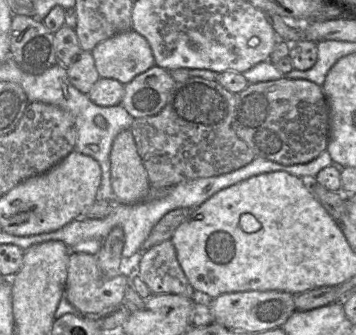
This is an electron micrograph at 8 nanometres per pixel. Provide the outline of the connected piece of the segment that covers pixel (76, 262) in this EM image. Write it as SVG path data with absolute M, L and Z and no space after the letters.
M71 252L68 262L68 274L65 285L65 297L83 315L98 315L107 308L123 304L126 287L136 273L136 257L129 258L129 263L122 266L122 273L113 278L102 274L95 255Z

